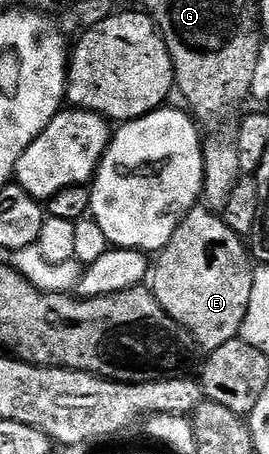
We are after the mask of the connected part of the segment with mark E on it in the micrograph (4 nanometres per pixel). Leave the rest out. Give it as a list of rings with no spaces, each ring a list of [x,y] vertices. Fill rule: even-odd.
[[[199,205],[186,214],[176,233],[172,233],[172,241],[153,260],[152,290],[179,328],[190,331],[200,346],[212,352],[239,338],[252,295],[250,263],[252,256],[243,236],[237,235],[221,214]]]

